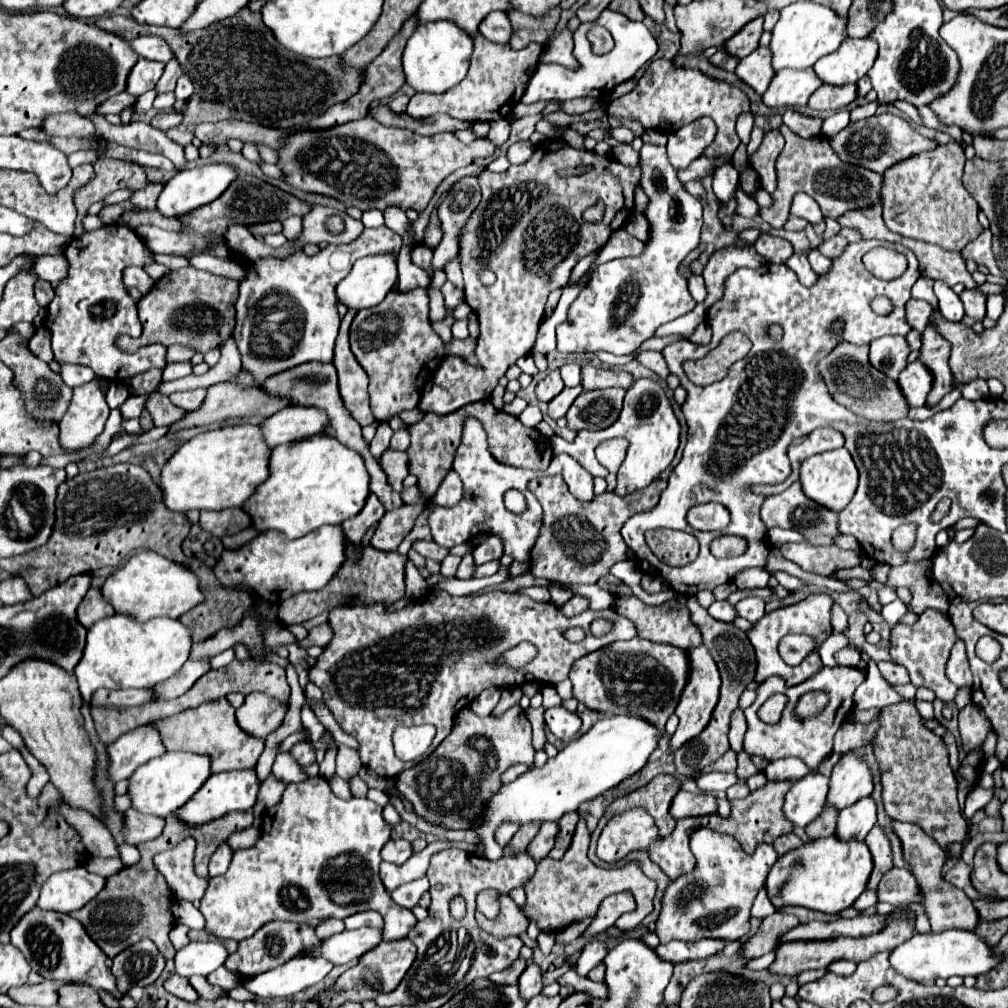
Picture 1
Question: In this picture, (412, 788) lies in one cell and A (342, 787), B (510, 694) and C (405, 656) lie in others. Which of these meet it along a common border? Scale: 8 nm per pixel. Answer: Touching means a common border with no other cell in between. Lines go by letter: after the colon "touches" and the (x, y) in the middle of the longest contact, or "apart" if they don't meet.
A: apart
B: touches (504, 712)
C: touches (444, 738)

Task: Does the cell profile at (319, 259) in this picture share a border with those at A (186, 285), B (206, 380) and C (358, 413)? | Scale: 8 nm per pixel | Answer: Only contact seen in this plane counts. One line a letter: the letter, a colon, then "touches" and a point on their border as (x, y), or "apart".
A: touches (235, 309)
B: touches (238, 351)
C: touches (335, 341)

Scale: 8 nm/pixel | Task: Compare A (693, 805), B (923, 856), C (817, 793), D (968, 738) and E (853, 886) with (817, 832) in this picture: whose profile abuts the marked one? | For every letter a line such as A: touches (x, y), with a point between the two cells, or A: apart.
A: apart
B: apart
C: touches (815, 817)
D: apart
E: touches (822, 837)

